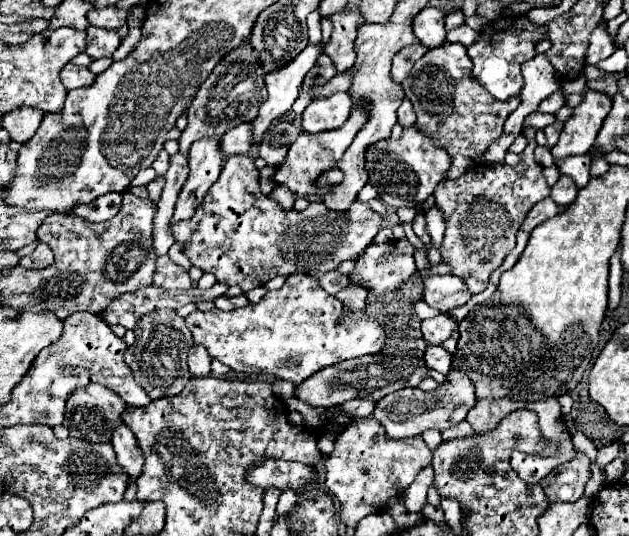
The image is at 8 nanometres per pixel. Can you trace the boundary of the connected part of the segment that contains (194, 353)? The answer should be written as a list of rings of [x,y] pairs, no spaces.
[[[193,346],[189,350],[189,372],[193,376],[209,376],[211,374],[211,356],[203,346]]]

